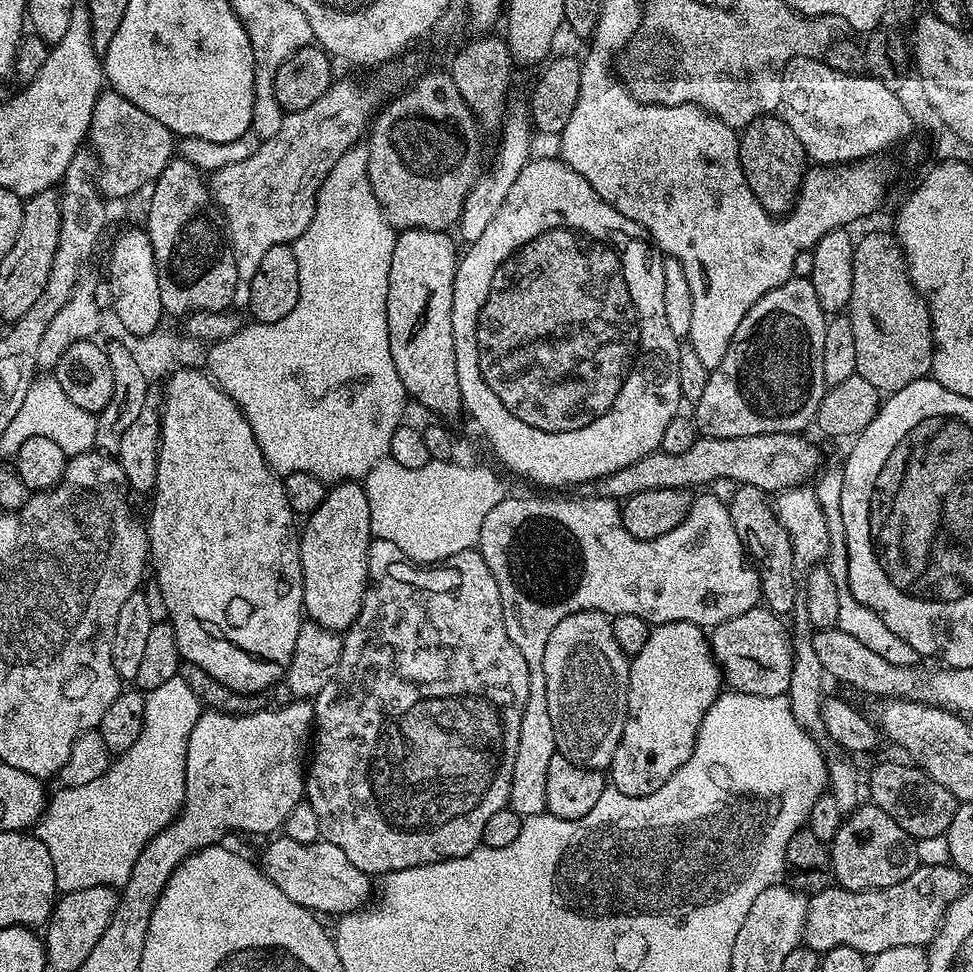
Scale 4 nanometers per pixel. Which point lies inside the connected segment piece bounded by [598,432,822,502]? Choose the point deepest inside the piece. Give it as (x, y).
(776, 462)

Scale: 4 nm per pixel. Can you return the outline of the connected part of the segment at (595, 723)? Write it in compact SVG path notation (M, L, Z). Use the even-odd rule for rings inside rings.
M575 612L562 618L562 622L550 630L544 655L546 706L550 710L550 722L554 726L554 742L559 755L570 758L570 762L578 766L597 770L607 769L611 765L628 715L629 667L629 657L624 655L618 642L614 642L612 621L605 613Z

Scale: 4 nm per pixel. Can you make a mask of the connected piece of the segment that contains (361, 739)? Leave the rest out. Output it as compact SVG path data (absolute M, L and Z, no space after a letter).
M374 538L368 547L368 588L364 592L362 610L355 622L349 626L347 632L343 633L343 638L342 658L338 662L334 678L330 678L330 682L326 682L326 686L314 697L314 747L310 752L310 767L306 772L306 800L307 803L312 803L316 824L320 827L321 834L324 835L321 837L327 843L338 846L338 850L342 850L342 854L346 854L346 858L350 862L354 862L354 866L358 866L358 870L365 872L369 878L383 878L389 872L401 872L407 868L417 868L423 864L436 864L440 860L436 857L436 842L440 842L436 836L438 836L438 832L442 832L442 836L444 836L444 826L450 826L450 824L458 824L458 844L450 844L452 859L460 860L463 856L470 855L471 852L481 847L487 820L492 814L504 810L508 804L510 782L514 774L514 754L518 750L518 726L522 726L522 710L526 706L526 698L530 692L530 672L526 670L526 658L522 658L518 646L514 646L514 642L510 642L510 638L506 634L504 615L502 614L502 598L498 594L498 582L494 582L494 574L490 570L490 566L486 566L486 562L476 550L459 552L435 566L417 566L408 559L405 552L398 550L398 546L394 546L394 542Z

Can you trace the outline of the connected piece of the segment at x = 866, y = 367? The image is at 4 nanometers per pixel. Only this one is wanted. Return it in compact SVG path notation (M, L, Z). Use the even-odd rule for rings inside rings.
M891 231L868 232L854 244L854 290L846 314L854 326L856 375L882 394L925 379L932 370L932 319L928 303L908 276L900 241Z

